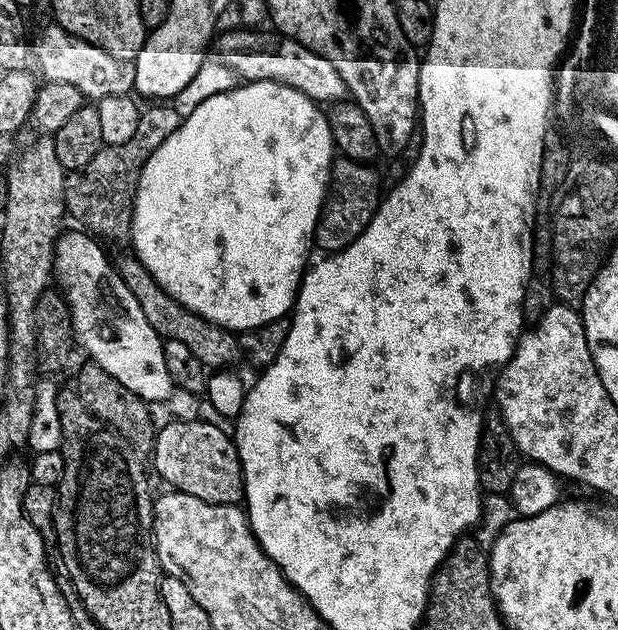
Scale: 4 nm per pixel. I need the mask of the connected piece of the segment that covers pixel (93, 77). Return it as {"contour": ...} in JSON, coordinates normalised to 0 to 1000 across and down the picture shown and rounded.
{"contour":[[[81,38],[68,51],[60,73],[57,67],[57,105],[58,98],[71,129],[115,133],[117,138],[128,140],[128,146],[144,159],[207,149],[218,133],[215,98],[193,95],[193,89],[180,89],[180,83],[110,54],[91,38]]]}

